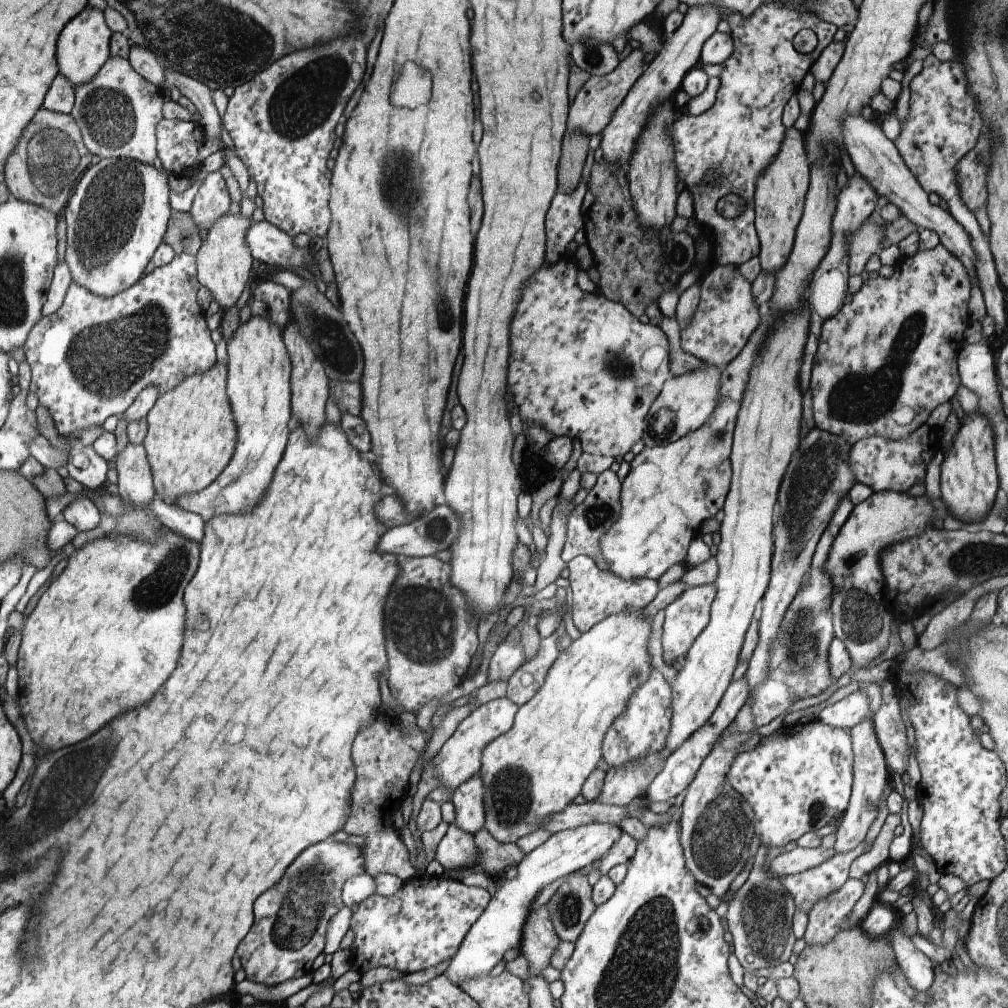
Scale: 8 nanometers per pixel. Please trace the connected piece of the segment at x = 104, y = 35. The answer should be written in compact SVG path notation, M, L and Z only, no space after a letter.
M86 6L61 33L62 38L57 42L57 65L60 67L60 73L74 88L85 85L97 76L102 65L112 56L110 42L113 29L105 21L103 10Z

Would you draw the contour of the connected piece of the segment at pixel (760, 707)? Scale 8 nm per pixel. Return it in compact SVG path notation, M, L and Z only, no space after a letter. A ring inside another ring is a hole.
M844 495L817 542L811 562L810 580L803 590L798 591L780 623L771 648L771 669L767 679L755 687L754 694L750 695L755 723L762 731L769 729L774 718L786 712L796 700L818 696L837 681L829 665L829 646L835 638L831 611L835 590L825 566L832 543L852 509L849 495Z

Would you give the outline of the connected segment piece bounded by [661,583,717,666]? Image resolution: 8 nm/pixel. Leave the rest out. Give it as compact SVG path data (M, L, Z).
M712 583L692 585L664 609L665 621L661 643L663 646L663 659L667 665L672 666L674 660L682 662L687 650L694 644L694 639L705 629L705 626L708 626L711 617L711 604L716 593L717 588Z

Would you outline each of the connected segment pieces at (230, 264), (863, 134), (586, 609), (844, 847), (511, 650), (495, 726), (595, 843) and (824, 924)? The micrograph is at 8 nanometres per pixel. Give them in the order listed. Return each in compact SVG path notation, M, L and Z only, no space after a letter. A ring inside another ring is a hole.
M241 213L221 216L212 228L209 228L203 245L195 254L198 280L210 290L213 300L218 302L222 311L236 305L240 294L244 292L244 286L248 284L253 256L246 244L245 236L252 222L254 222L252 218L244 217Z
M850 115L843 124L845 148L855 170L877 192L879 198L884 196L889 203L896 205L901 214L908 217L918 228L934 231L940 244L949 250L964 265L965 271L972 279L977 276L977 256L974 252L969 234L962 225L949 213L945 205L935 205L928 201L928 193L919 184L893 140L890 140L881 129L880 117L868 120L860 115Z
M578 555L567 565L570 570L570 592L573 592L570 600L573 602L572 622L581 633L590 630L591 626L607 616L643 610L656 598L660 589L657 580L618 578L610 570L601 570L588 555Z
M867 718L851 729L853 742L853 783L851 795L846 810L839 817L839 827L835 832L836 853L847 853L854 850L859 844L864 843L868 828L879 811L879 804L883 797L886 785L890 784L890 770L888 768L884 751L880 746L875 724L872 718Z
M507 640L501 643L491 659L489 682L507 680L525 662L524 652L519 643L512 644Z
M507 696L491 700L473 710L446 741L446 744L434 757L439 779L442 785L451 788L452 792L470 777L478 774L482 766L482 753L495 738L502 736L513 725L516 711L519 709Z
M590 823L579 826L575 829L564 829L563 831L552 833L551 836L533 851L528 853L522 862L519 862L518 876L511 879L504 879L497 884L498 890L493 898L490 899L486 910L478 917L478 920L470 927L466 936L462 939L458 952L451 958L450 966L445 971L445 975L453 982L458 984L461 980L478 975L488 975L490 970L500 962L506 954L506 950L519 947L523 937L523 926L527 919L529 910L536 898L540 895L542 889L557 878L562 878L566 874L579 871L584 866L591 866L594 860L599 860L612 844L622 836L623 830L620 826L608 823Z
M849 878L840 890L820 899L808 914L804 940L808 945L825 945L838 932L840 923L853 906L865 898L865 883Z

